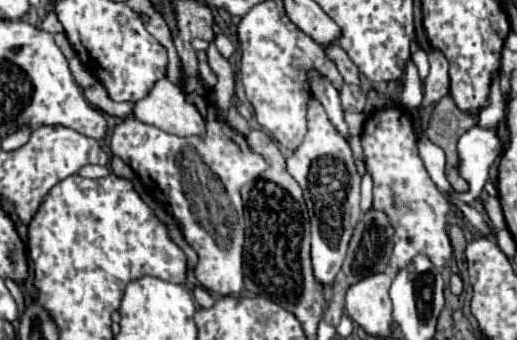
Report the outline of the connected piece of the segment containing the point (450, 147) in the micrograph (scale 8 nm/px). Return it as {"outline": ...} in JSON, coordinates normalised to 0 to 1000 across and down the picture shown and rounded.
{"outline":[[[870,279],[855,285],[847,309],[836,326],[824,403],[843,421],[847,432],[859,438],[863,450],[863,526],[870,532],[874,556],[882,568],[897,568],[905,556],[901,532],[886,509],[886,450],[882,450],[882,421],[886,409],[925,362],[925,338],[901,338],[894,332]]]}

